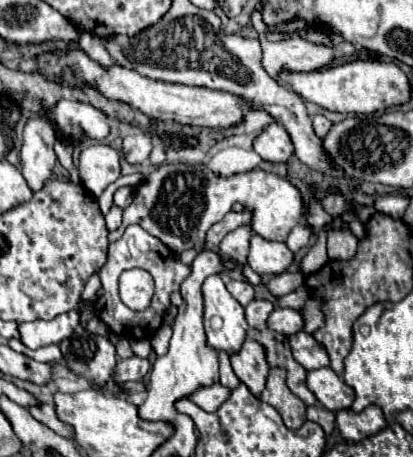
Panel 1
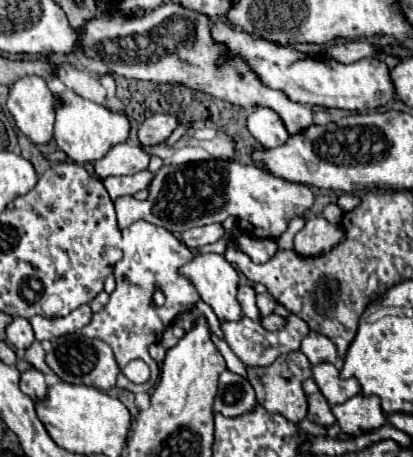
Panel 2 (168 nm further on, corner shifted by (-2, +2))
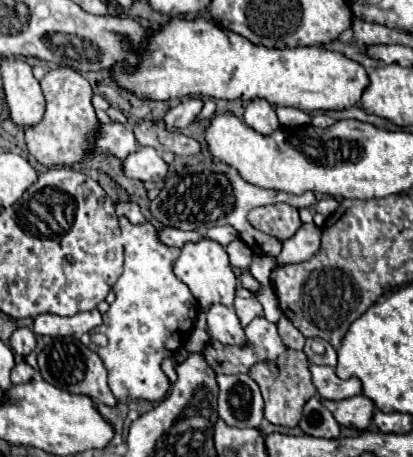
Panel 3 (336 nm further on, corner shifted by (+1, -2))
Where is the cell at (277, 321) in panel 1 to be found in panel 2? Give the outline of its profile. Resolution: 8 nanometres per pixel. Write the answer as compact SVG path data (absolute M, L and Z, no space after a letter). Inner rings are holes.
M269 314L269 316L265 316L263 320L261 320L261 324L263 324L263 328L267 328L267 330L271 330L271 332L275 332L275 330L281 330L283 326L285 326L285 318L283 316L279 316L279 314Z

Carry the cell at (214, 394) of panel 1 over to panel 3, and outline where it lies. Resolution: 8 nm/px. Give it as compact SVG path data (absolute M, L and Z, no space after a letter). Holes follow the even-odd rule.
M248 374L218 378L218 414L228 426L236 428L258 428L264 420L264 400L258 384Z

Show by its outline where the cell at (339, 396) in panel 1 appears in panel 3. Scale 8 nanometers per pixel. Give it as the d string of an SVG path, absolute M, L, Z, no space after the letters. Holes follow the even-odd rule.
M310 364L310 372L312 372L312 382L314 382L320 398L344 400L344 398L352 398L352 396L362 394L362 382L354 376L348 380L340 380L336 376L334 368L318 366L318 364Z

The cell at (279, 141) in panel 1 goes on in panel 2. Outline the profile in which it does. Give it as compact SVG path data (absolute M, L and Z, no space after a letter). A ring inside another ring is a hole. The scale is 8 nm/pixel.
M263 106L255 108L253 114L247 118L247 126L249 126L251 136L263 148L283 146L283 142L287 142L287 138L289 138L289 132L287 132L283 120L271 108L263 108Z

